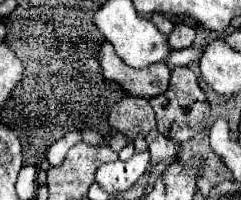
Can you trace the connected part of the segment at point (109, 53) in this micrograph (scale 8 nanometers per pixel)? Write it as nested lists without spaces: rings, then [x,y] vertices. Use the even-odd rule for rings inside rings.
[[[105,41],[99,51],[99,61],[103,67],[103,77],[109,81],[119,83],[127,93],[135,97],[157,97],[169,89],[169,77],[171,71],[163,63],[153,63],[145,69],[133,69],[125,65],[117,53],[113,51],[113,45]]]

